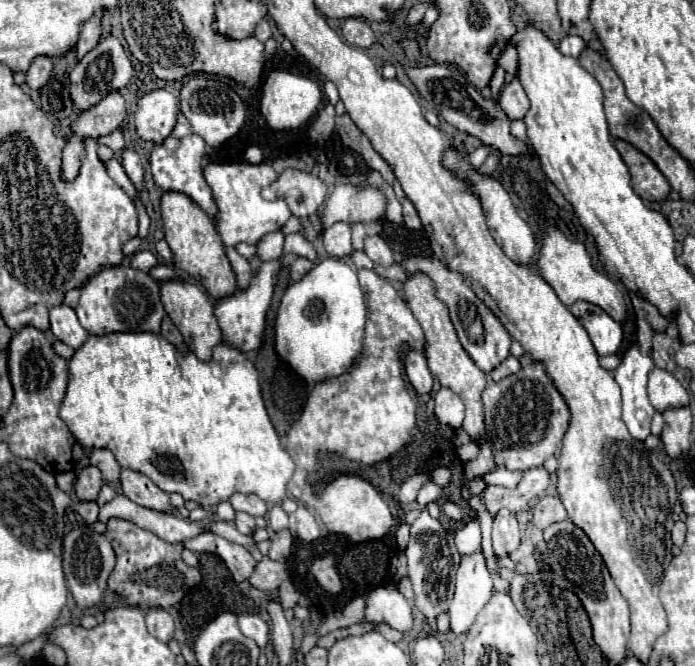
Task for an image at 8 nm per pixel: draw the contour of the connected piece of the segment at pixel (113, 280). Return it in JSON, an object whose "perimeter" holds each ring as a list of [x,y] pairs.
{"perimeter":[[[116,265],[106,267],[82,287],[82,295],[76,307],[76,315],[82,327],[90,335],[104,335],[104,333],[160,333],[160,323],[166,315],[164,305],[160,301],[160,283],[152,279],[146,271],[134,269],[130,265]]]}

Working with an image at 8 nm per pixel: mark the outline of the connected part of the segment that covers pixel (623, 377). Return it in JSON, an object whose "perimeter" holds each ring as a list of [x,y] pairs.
{"perimeter":[[[634,345],[614,371],[614,379],[622,389],[622,419],[630,435],[638,441],[644,441],[650,435],[650,421],[656,413],[646,393],[646,381],[652,367],[652,357],[640,353],[638,345]]]}

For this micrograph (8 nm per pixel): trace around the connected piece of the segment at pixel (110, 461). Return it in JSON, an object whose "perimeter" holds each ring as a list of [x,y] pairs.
{"perimeter":[[[94,449],[90,455],[90,465],[96,465],[102,471],[106,483],[118,483],[120,481],[122,469],[120,469],[120,465],[118,465],[118,461],[110,449]]]}

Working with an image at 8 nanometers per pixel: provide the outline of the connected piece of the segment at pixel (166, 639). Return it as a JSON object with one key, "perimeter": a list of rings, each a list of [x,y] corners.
{"perimeter":[[[150,609],[146,613],[148,631],[162,643],[170,643],[174,637],[174,621],[164,609]]]}

